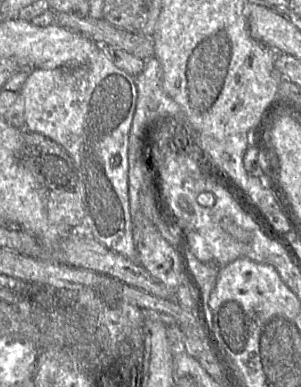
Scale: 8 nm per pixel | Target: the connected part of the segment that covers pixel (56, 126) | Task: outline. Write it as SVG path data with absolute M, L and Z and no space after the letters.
M98 46L95 57L86 65L30 70L20 93L24 101L24 130L40 133L55 141L74 161L78 173L74 192L79 196L85 212L84 227L74 230L88 232L108 249L131 261L138 261L129 205L130 170L138 158L143 131L143 122L132 122L137 102L135 78L115 66L104 47Z

